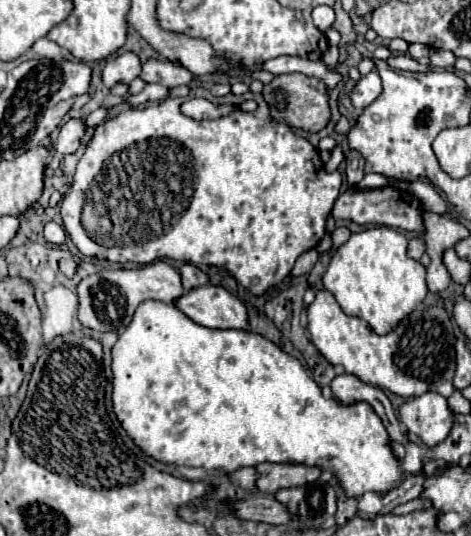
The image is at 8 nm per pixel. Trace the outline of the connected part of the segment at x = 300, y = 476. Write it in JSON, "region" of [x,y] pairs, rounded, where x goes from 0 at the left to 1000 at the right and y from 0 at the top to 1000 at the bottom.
{"region":[[[554,864],[546,868],[546,912],[554,920],[584,924],[592,912],[614,912],[626,905],[652,905],[682,886],[682,875],[648,868],[597,868],[597,864]]]}

